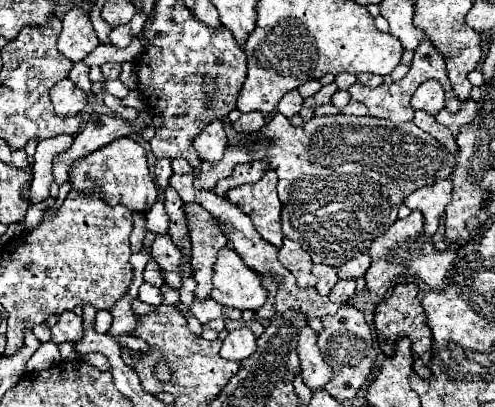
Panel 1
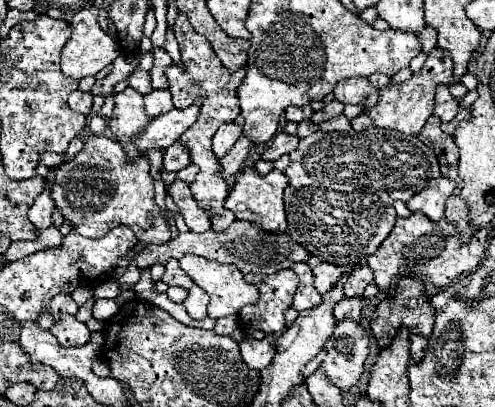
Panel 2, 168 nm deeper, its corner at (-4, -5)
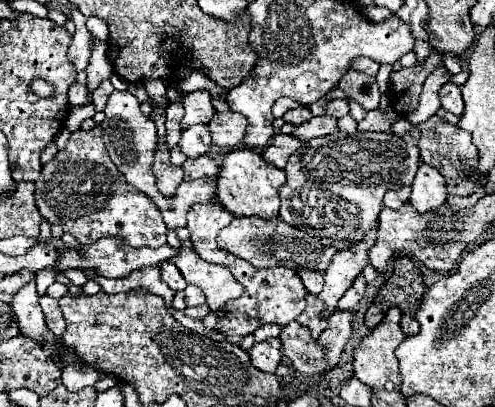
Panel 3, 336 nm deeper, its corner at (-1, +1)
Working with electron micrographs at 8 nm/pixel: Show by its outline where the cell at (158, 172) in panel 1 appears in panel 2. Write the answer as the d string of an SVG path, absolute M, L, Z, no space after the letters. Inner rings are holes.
M172 144L166 154L164 154L164 162L162 162L162 172L178 172L184 166L188 166L188 150L184 150L184 146L176 146Z

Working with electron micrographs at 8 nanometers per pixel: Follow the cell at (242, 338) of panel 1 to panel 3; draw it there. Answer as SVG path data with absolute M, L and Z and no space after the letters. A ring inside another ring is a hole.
M267 338L259 344L253 344L249 354L251 354L251 364L257 370L273 374L281 362L281 342L277 338Z

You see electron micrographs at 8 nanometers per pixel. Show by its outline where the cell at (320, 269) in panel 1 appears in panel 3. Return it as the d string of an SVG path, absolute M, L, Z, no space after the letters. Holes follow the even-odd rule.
M301 270L301 272L297 272L299 274L299 278L301 278L301 282L303 282L303 286L305 286L305 290L309 292L309 294L319 294L321 292L321 288L323 288L323 274L321 272L309 272L309 270Z

